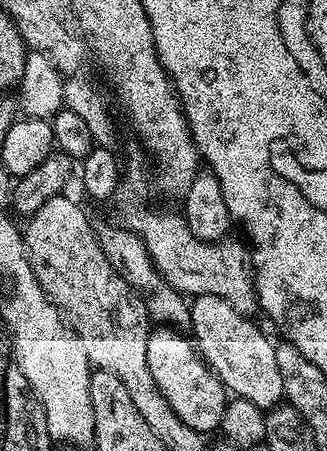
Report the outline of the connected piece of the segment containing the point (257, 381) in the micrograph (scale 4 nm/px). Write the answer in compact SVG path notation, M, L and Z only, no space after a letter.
M199 296L192 301L191 336L206 364L234 397L255 402L255 406L270 410L285 400L283 374L275 362L275 344L253 325L250 317L239 314L223 298Z

